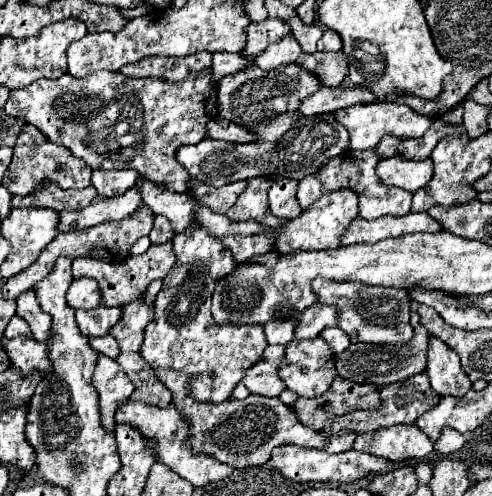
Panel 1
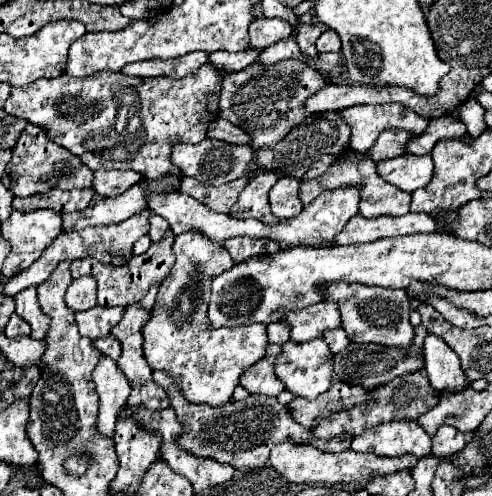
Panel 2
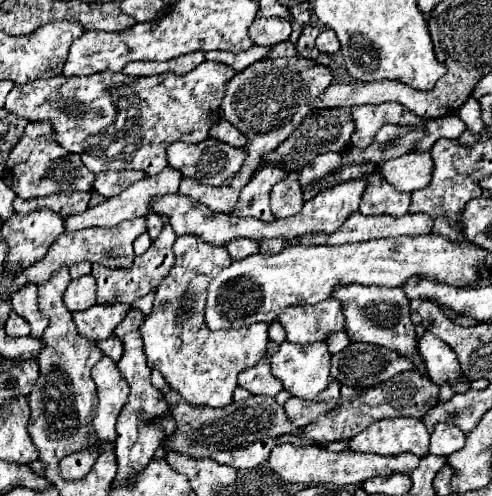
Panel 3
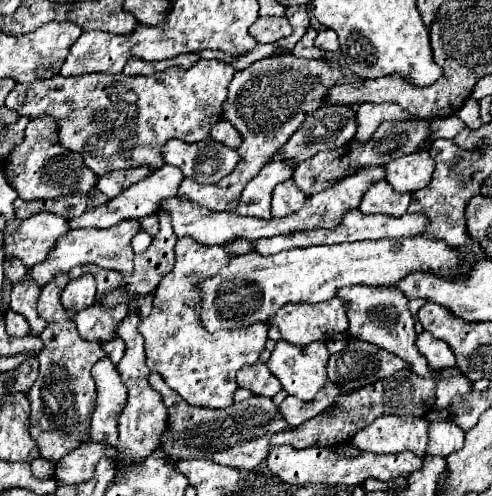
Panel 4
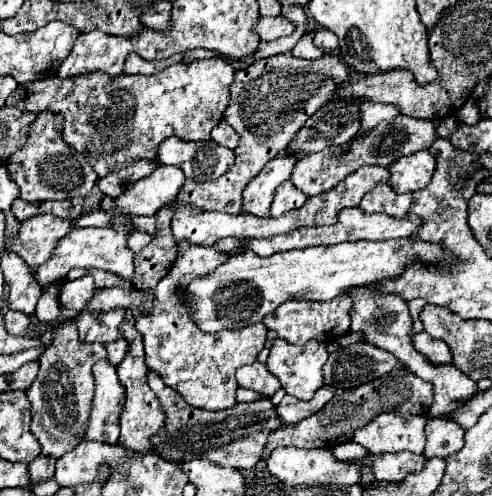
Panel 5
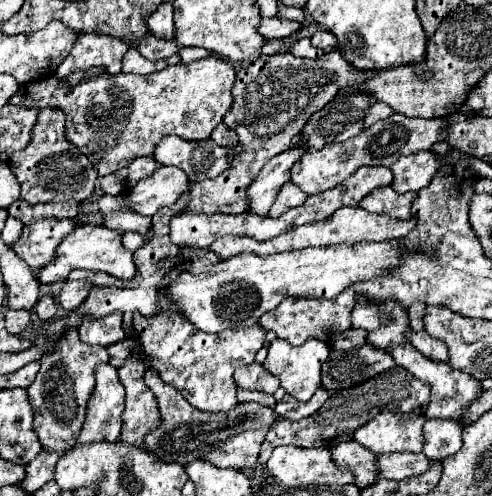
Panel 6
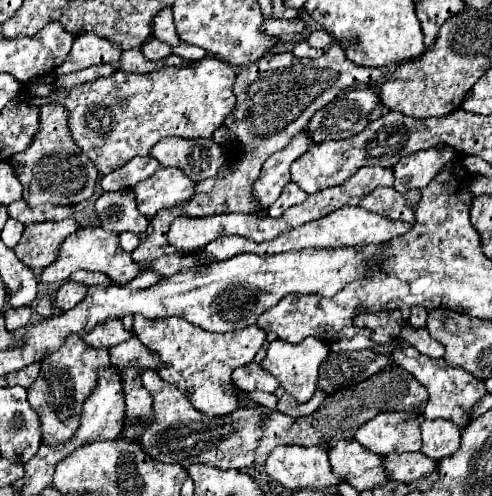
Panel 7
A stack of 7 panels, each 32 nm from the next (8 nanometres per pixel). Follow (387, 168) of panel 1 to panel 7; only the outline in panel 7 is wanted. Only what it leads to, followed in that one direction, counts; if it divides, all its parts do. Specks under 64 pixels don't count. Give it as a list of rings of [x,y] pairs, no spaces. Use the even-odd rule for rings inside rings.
[[[430,148],[414,152],[412,156],[402,156],[394,166],[394,190],[406,192],[406,190],[420,190],[432,182],[432,178],[440,172],[444,166],[444,160],[452,160],[454,148],[448,148],[444,152]]]

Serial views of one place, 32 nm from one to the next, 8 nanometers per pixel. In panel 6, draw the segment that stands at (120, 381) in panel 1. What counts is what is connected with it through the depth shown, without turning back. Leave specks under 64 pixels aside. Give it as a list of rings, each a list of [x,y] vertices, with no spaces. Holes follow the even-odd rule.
[[[110,364],[94,368],[96,388],[88,404],[88,416],[78,436],[80,442],[116,442],[120,436],[120,412],[124,410],[124,386]]]

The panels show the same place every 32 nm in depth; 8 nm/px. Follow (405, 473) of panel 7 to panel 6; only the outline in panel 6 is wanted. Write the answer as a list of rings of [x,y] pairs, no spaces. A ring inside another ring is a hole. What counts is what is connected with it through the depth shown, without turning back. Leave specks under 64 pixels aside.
[[[400,452],[400,454],[380,454],[376,458],[376,474],[386,480],[404,480],[428,470],[430,460],[420,452]]]

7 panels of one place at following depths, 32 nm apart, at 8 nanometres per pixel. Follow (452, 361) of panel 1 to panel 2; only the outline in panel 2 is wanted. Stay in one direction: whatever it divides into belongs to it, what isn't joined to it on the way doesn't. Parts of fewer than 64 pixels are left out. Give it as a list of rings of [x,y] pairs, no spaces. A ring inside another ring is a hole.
[[[428,334],[424,340],[426,374],[436,392],[464,392],[470,382],[460,368],[458,354],[440,338]]]

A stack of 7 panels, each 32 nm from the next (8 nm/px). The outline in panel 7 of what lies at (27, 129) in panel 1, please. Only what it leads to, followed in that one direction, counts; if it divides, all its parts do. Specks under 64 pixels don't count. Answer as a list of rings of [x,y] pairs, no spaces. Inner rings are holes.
[[[44,104],[40,106],[40,124],[32,138],[32,144],[12,156],[12,168],[24,188],[22,198],[34,208],[46,202],[52,204],[80,204],[88,200],[96,186],[96,166],[80,152],[72,138],[68,136],[68,110],[60,108],[58,104]]]

